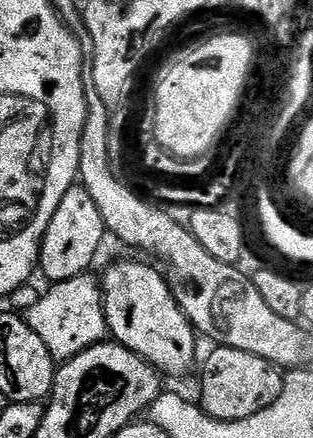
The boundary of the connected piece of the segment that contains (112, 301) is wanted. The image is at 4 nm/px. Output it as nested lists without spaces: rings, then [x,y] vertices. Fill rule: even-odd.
[[[135,260],[108,266],[107,273],[101,276],[107,331],[114,343],[124,344],[145,358],[164,377],[183,376],[195,364],[197,333],[179,308],[166,275],[160,269],[159,272]]]

